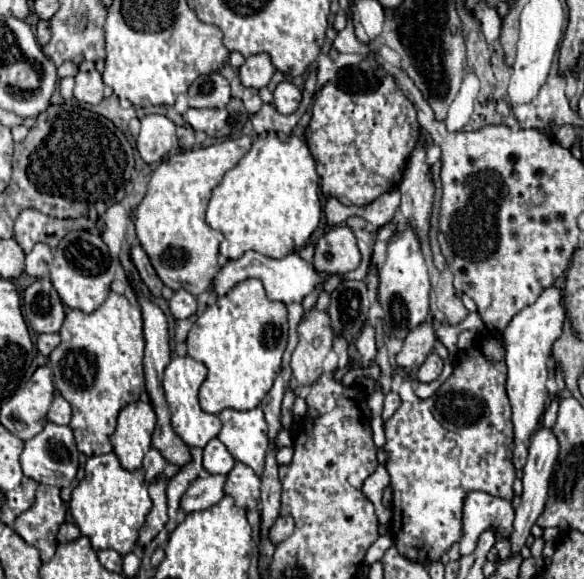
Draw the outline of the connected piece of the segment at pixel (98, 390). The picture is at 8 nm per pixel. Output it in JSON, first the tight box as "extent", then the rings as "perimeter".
{"extent":[48,293,146,455],"perimeter":[[[110,293],[108,299],[90,315],[82,311],[70,311],[64,319],[64,325],[60,329],[62,343],[50,353],[48,365],[54,375],[54,385],[60,391],[66,401],[72,405],[72,421],[70,429],[74,431],[76,447],[84,455],[104,455],[112,451],[110,435],[116,431],[116,419],[122,407],[128,403],[134,403],[140,399],[140,395],[146,391],[146,379],[144,379],[144,331],[142,331],[142,313],[140,309],[132,307],[124,295]]]}

